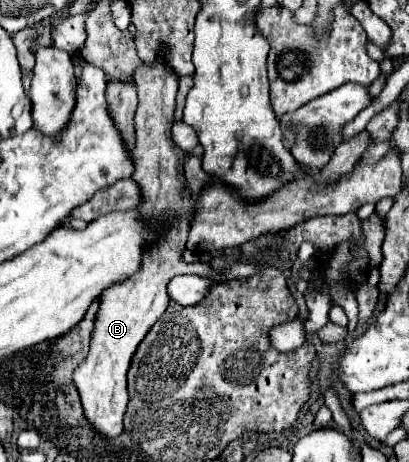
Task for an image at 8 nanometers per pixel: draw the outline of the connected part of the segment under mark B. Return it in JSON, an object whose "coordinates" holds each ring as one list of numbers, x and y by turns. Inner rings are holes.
{"coordinates":[[147,63,141,65,141,71,137,71,135,83,139,103,135,111,136,145,133,151,135,171,131,179,141,189,141,203,137,211,149,223,163,225,163,221,169,221,169,227,163,227,163,235,145,249,139,271,135,271,125,281,115,283,101,293,101,307,97,311,89,355,73,373,83,415,91,423,95,433,101,435,105,441,115,439,123,433,123,415,129,403,127,369,137,345,143,341,153,323,165,313,171,301,167,293,169,281,177,275,187,273,231,281,246,278,257,273,262,265,271,264,271,261,267,260,235,263,231,267,225,267,225,271,217,273,209,265,187,265,183,261,183,247,187,241,189,221,193,215,193,203,189,199,189,187,183,173,187,155,179,151,179,147,175,147,171,139,177,81,179,79,173,75,173,71,169,71,163,63]]}

